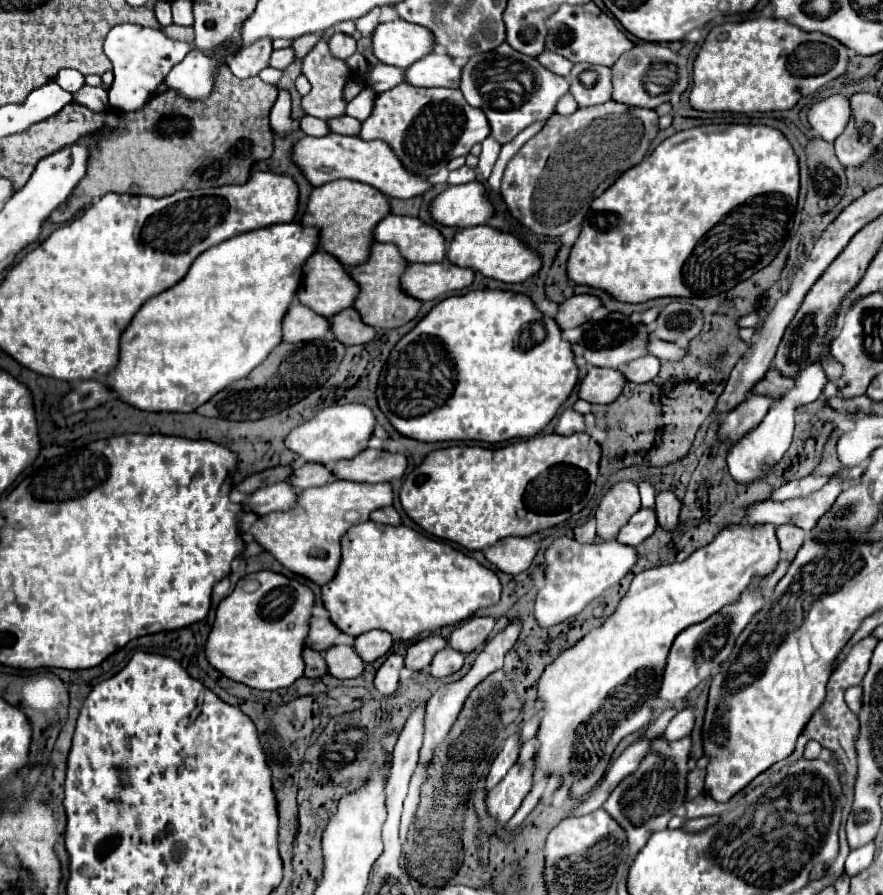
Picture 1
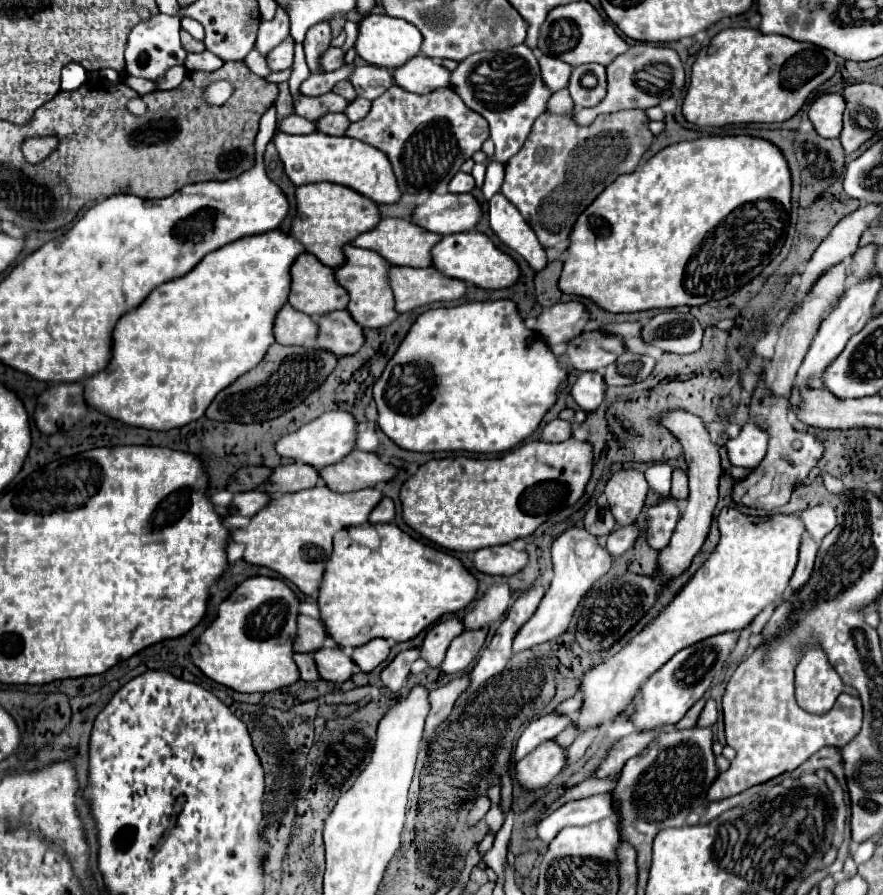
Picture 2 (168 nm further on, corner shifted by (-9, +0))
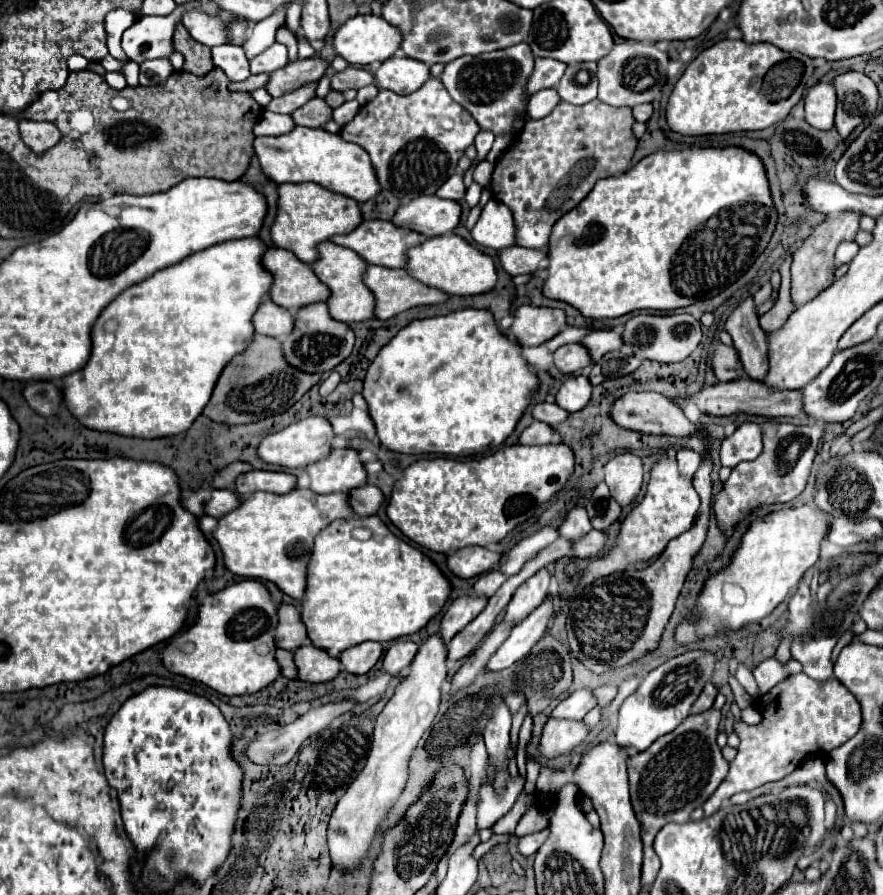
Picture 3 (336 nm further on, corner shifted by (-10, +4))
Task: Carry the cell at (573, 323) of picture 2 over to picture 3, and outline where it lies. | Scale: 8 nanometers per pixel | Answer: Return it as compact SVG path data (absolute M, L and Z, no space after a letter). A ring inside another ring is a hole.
M523 305L515 313L511 333L523 347L535 347L553 339L565 325L567 315L563 309Z

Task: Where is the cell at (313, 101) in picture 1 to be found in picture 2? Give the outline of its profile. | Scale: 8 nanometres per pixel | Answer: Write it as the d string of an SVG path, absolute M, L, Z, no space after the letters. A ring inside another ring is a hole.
M322 21L320 25L312 25L312 29L308 29L306 39L304 39L304 51L306 51L306 61L312 73L320 73L320 65L318 59L320 55L328 49L330 45L330 23Z

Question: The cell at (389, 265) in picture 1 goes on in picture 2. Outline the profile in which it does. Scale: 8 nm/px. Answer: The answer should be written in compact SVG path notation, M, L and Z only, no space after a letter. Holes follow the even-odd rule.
M344 245L344 265L334 269L334 277L336 283L342 285L348 291L348 305L346 311L352 315L352 319L360 325L360 327L370 327L370 329L378 329L378 327L386 327L390 325L398 313L394 309L394 295L392 289L388 289L388 269L390 263L382 257L376 257L374 251L368 249L358 249L352 245Z

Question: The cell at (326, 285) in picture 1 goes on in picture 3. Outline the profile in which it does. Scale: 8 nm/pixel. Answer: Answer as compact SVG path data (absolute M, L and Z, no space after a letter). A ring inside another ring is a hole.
M271 247L263 257L265 269L275 277L271 287L271 299L289 311L307 307L317 301L327 301L329 289L319 281L311 265L293 257L291 251Z

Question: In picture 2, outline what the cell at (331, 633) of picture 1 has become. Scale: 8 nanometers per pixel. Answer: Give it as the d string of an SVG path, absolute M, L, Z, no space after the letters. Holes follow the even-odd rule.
M298 615L298 631L296 631L296 653L314 653L326 641L326 629L320 619L312 619L306 615Z

